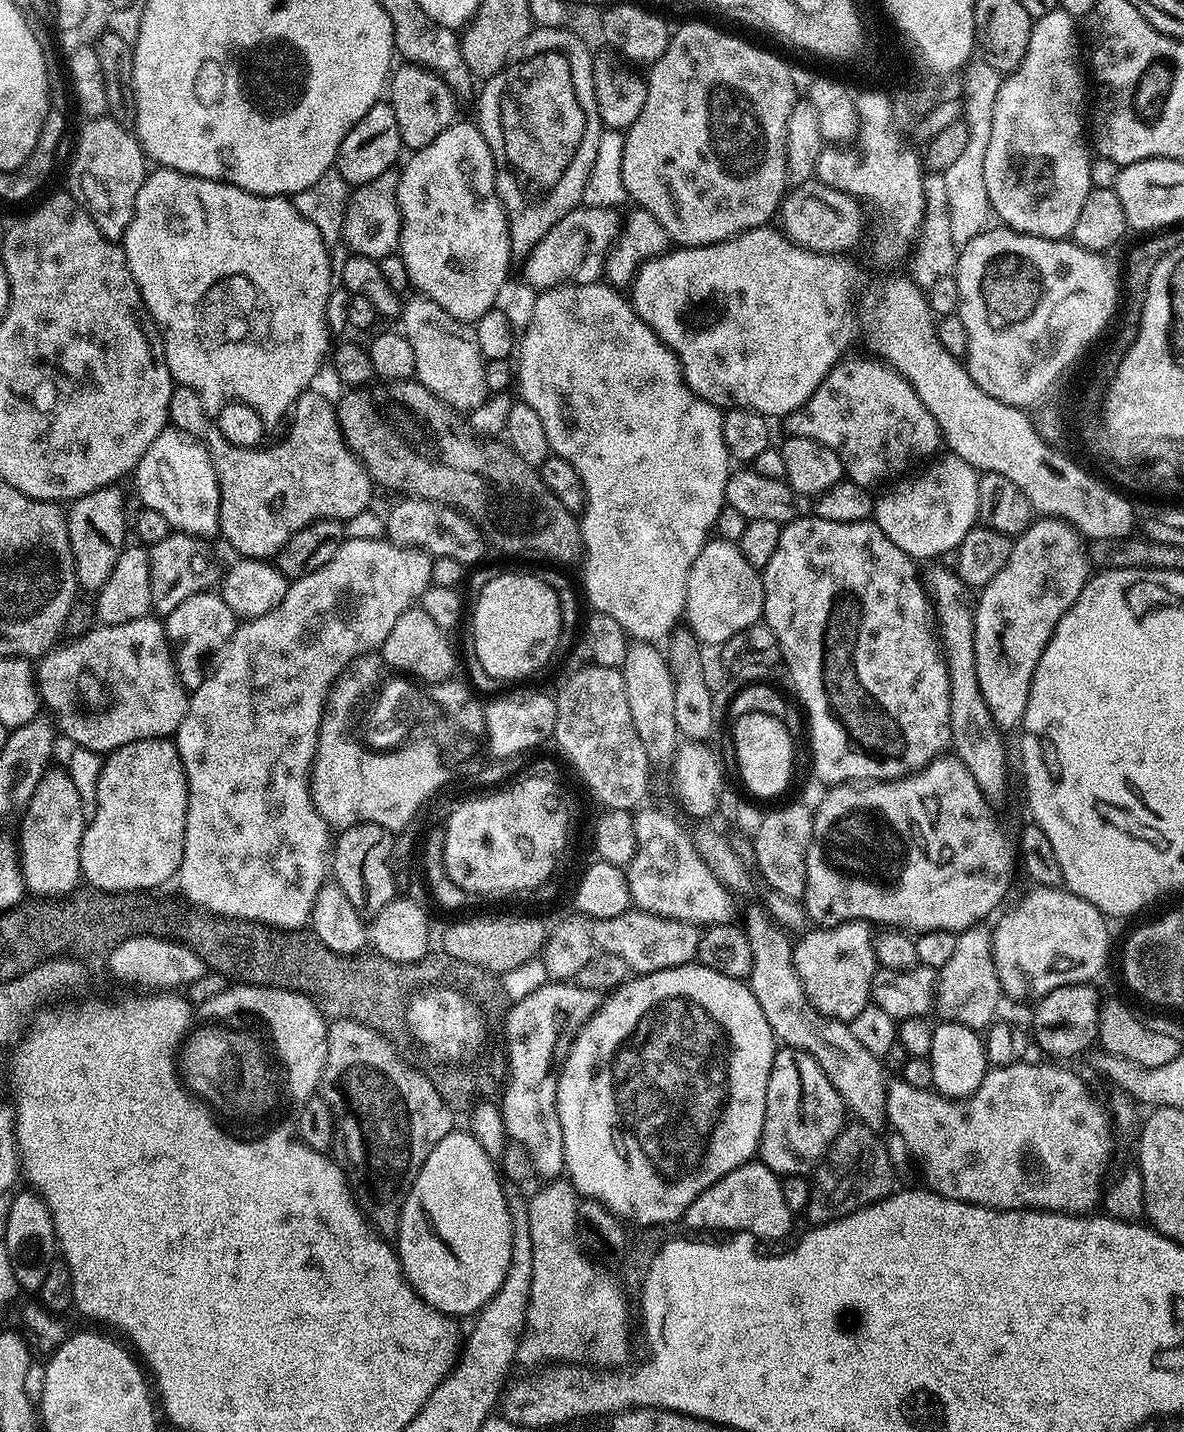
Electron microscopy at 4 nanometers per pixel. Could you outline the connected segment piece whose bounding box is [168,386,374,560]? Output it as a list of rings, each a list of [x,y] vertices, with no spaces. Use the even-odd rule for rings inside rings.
[[[176,386],[173,390],[173,396],[170,398],[169,404],[169,416],[168,419],[177,428],[183,428],[184,431],[196,437],[197,440],[201,440],[206,446],[206,450],[210,454],[212,459],[212,465],[216,471],[216,478],[218,480],[218,486],[220,487],[220,531],[219,535],[224,536],[224,540],[233,548],[234,551],[240,552],[241,557],[251,558],[254,560],[268,560],[275,557],[277,552],[280,552],[290,538],[294,534],[301,532],[306,526],[310,526],[316,520],[335,520],[337,522],[343,522],[354,518],[354,514],[362,514],[369,511],[370,505],[368,504],[372,500],[372,491],[374,491],[374,485],[371,478],[368,477],[368,471],[360,464],[360,459],[353,454],[348,448],[348,444],[344,440],[344,435],[340,433],[340,427],[336,421],[336,410],[333,401],[328,401],[322,393],[316,392],[317,390],[309,390],[302,393],[292,405],[292,411],[290,413],[290,421],[292,425],[288,428],[288,433],[281,438],[277,444],[272,444],[269,448],[265,446],[257,446],[255,448],[243,448],[242,446],[234,446],[230,442],[226,442],[226,438],[222,438],[222,434],[218,430],[215,419],[207,412],[202,406],[202,402],[198,398],[198,394],[194,394],[194,390],[189,388],[181,388]]]

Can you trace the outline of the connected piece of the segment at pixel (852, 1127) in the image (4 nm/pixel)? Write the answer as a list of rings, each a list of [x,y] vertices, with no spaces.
[[[845,1123],[838,1138],[828,1147],[826,1159],[811,1173],[812,1189],[806,1213],[809,1225],[829,1224],[892,1195],[892,1160],[887,1146],[876,1136],[879,1135],[864,1124]]]

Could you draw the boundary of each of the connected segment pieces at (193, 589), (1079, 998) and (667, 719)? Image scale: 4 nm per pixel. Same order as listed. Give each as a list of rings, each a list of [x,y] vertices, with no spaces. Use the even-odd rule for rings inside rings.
[[[173,530],[162,542],[148,548],[150,558],[150,602],[152,612],[157,617],[166,618],[174,606],[182,606],[186,598],[211,589],[217,583],[216,564],[212,561],[212,552],[199,536]]]
[[[1091,983],[1058,986],[1058,990],[1050,990],[1050,994],[1040,997],[1035,1005],[1036,1013],[1032,1016],[1030,1036],[1035,1047],[1037,1044],[1048,1055],[1045,1057],[1068,1062],[1071,1056],[1097,1043],[1102,999],[1092,987]]]
[[[632,642],[628,645],[626,662],[622,669],[626,699],[629,702],[630,713],[634,720],[634,727],[645,747],[646,754],[652,766],[667,765],[676,757],[678,741],[681,739],[678,726],[674,722],[674,686],[672,671],[663,651],[660,652],[655,643]]]

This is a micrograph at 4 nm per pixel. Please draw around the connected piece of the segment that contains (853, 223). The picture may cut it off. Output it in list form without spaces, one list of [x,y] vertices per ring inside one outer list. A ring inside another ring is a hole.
[[[819,178],[808,180],[804,184],[795,185],[785,195],[783,204],[780,205],[778,213],[778,224],[785,236],[792,243],[802,246],[811,252],[827,252],[829,254],[844,254],[860,240],[860,235],[864,232],[864,216],[862,205],[859,200],[848,195],[842,190],[834,190],[834,186],[824,184]]]

